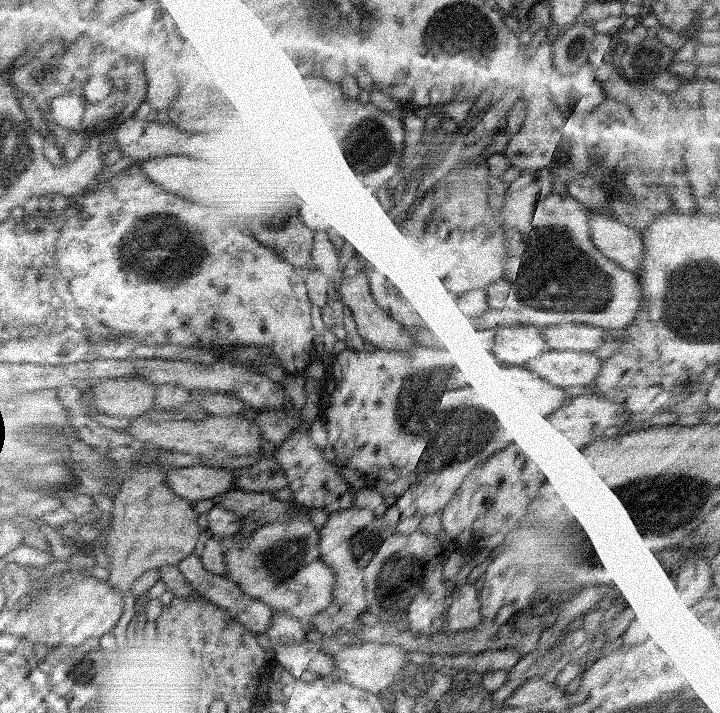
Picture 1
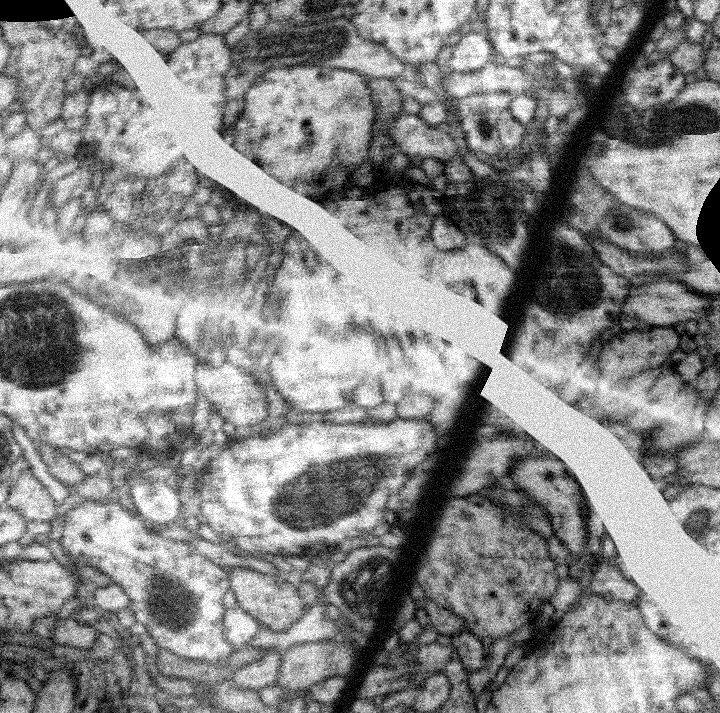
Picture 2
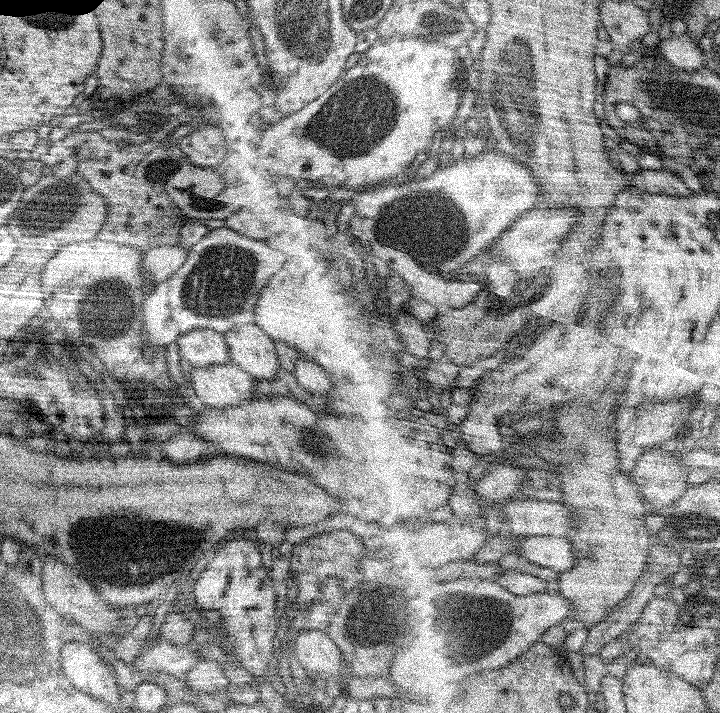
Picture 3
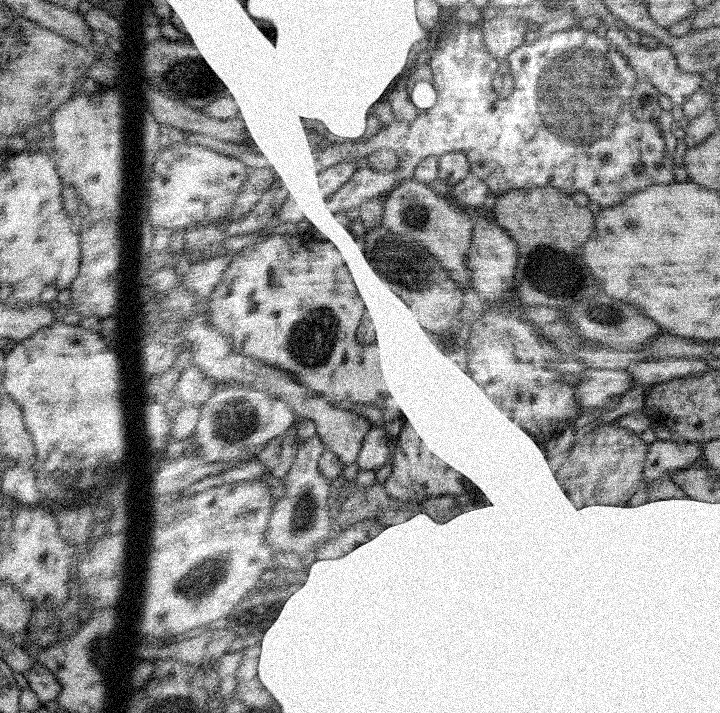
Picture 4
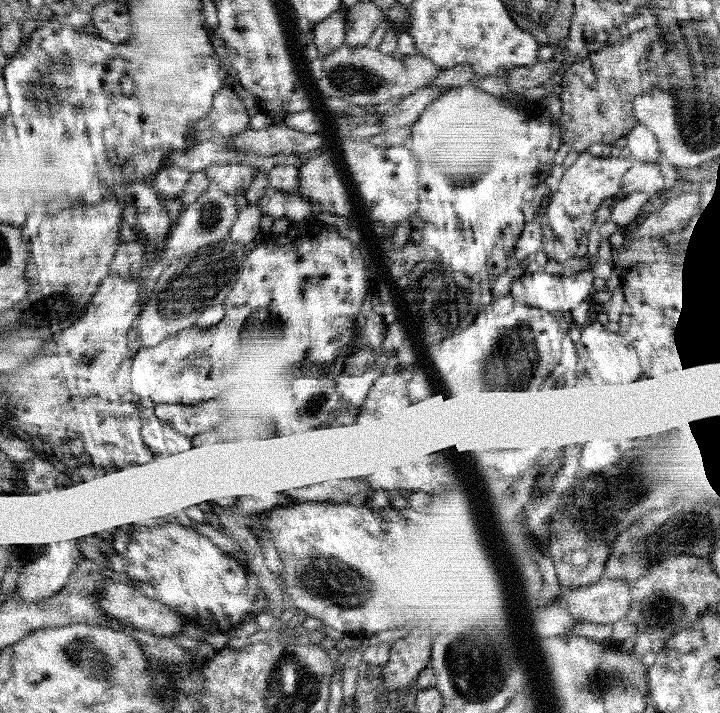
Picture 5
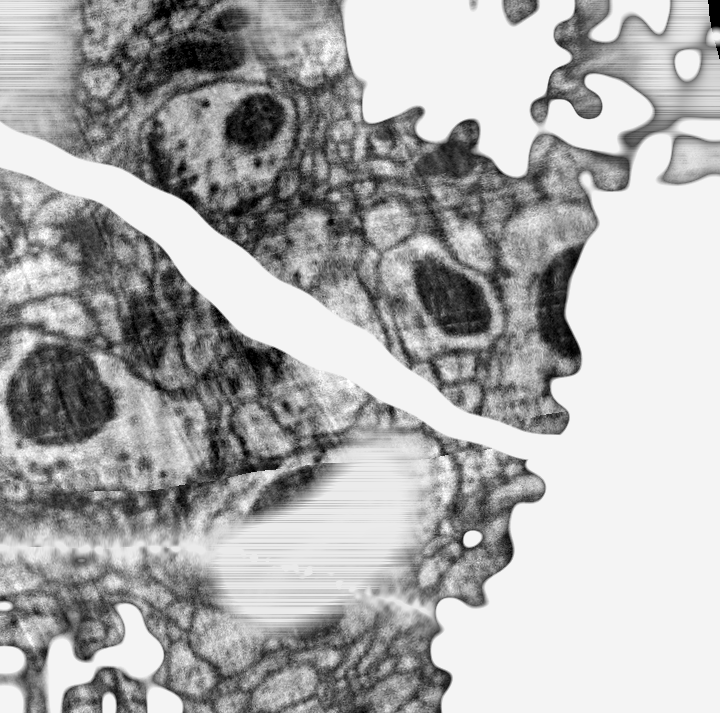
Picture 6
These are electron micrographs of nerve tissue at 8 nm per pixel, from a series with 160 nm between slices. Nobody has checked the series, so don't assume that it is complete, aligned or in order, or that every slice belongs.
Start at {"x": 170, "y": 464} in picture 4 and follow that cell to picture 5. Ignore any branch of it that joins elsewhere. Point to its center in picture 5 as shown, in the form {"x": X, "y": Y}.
{"x": 344, "y": 489}

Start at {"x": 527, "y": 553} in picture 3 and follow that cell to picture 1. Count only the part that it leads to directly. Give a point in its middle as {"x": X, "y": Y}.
{"x": 199, "y": 483}

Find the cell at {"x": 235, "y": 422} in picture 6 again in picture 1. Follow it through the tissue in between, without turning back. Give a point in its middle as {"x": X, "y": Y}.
{"x": 371, "y": 321}

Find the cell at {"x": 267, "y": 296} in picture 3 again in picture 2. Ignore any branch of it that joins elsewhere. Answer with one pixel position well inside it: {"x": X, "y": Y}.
{"x": 316, "y": 372}

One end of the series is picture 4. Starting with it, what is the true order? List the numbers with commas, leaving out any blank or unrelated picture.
4, 5, 2, 6, 1, 3

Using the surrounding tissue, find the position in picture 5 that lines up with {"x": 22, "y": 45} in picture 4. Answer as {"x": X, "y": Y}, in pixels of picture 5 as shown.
{"x": 620, "y": 72}

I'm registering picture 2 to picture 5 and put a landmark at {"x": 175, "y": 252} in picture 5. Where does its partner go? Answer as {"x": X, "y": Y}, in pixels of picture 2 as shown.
{"x": 523, "y": 174}

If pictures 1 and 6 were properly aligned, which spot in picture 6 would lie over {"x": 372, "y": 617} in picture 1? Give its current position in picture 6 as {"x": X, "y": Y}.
{"x": 295, "y": 635}

